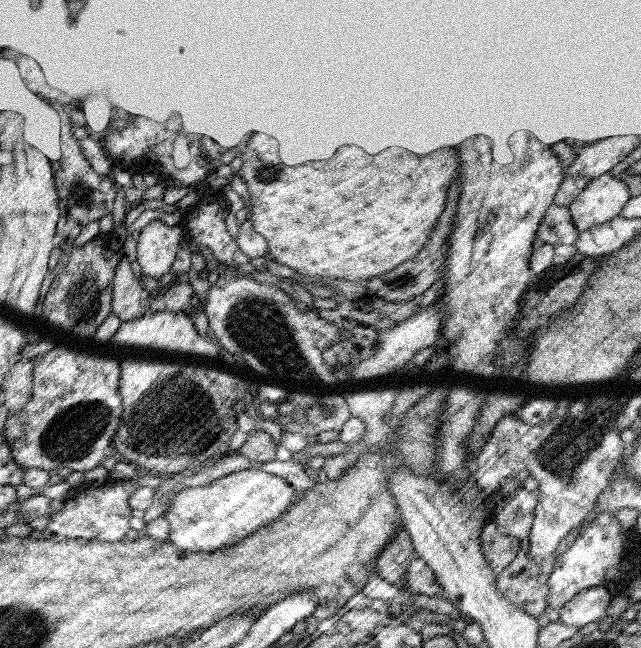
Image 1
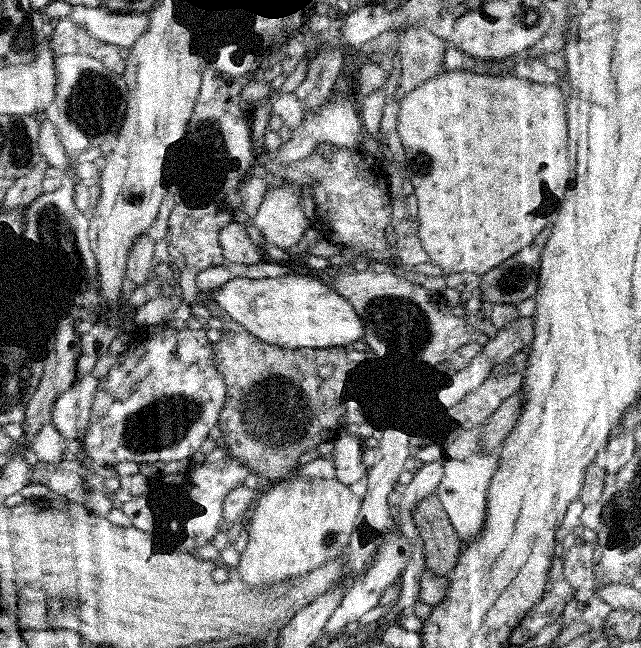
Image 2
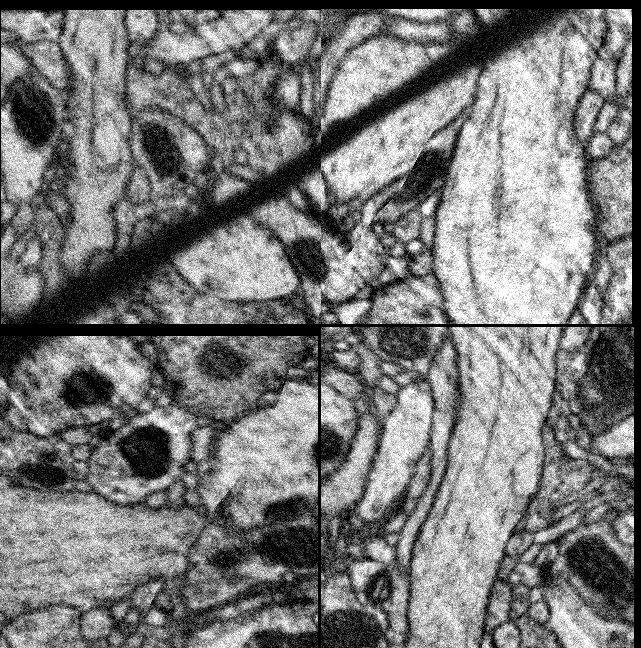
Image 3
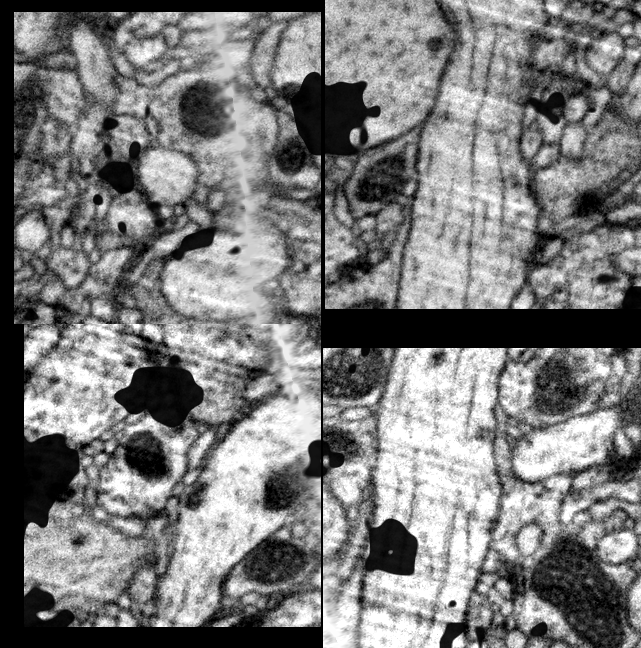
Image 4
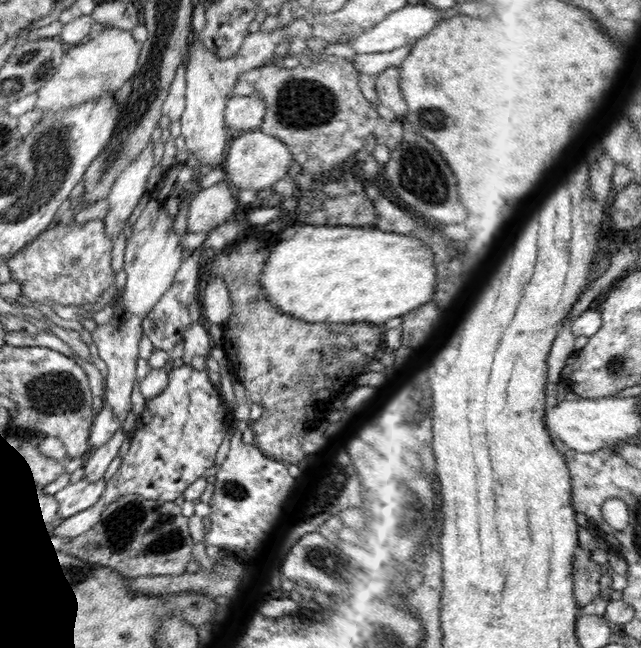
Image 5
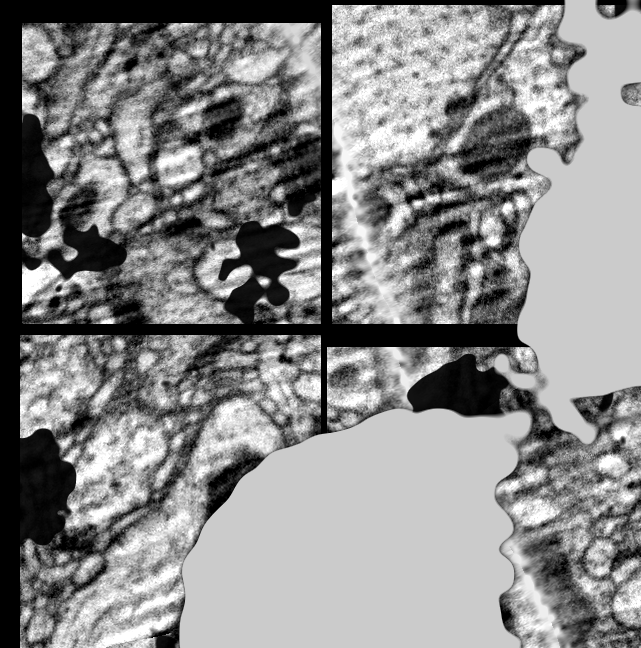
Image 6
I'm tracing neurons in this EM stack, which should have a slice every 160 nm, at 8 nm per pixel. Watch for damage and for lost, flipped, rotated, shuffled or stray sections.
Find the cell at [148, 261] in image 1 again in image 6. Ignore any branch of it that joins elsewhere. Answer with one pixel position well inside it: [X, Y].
[179, 164]

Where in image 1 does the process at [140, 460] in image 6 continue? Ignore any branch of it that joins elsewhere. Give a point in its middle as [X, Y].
[97, 512]

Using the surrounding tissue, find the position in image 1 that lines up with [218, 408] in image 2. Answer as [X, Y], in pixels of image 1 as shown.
[117, 423]

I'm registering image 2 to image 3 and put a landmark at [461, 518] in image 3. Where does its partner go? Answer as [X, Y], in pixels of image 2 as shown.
[461, 609]

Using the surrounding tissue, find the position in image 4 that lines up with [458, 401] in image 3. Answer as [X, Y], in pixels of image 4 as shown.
[395, 433]

